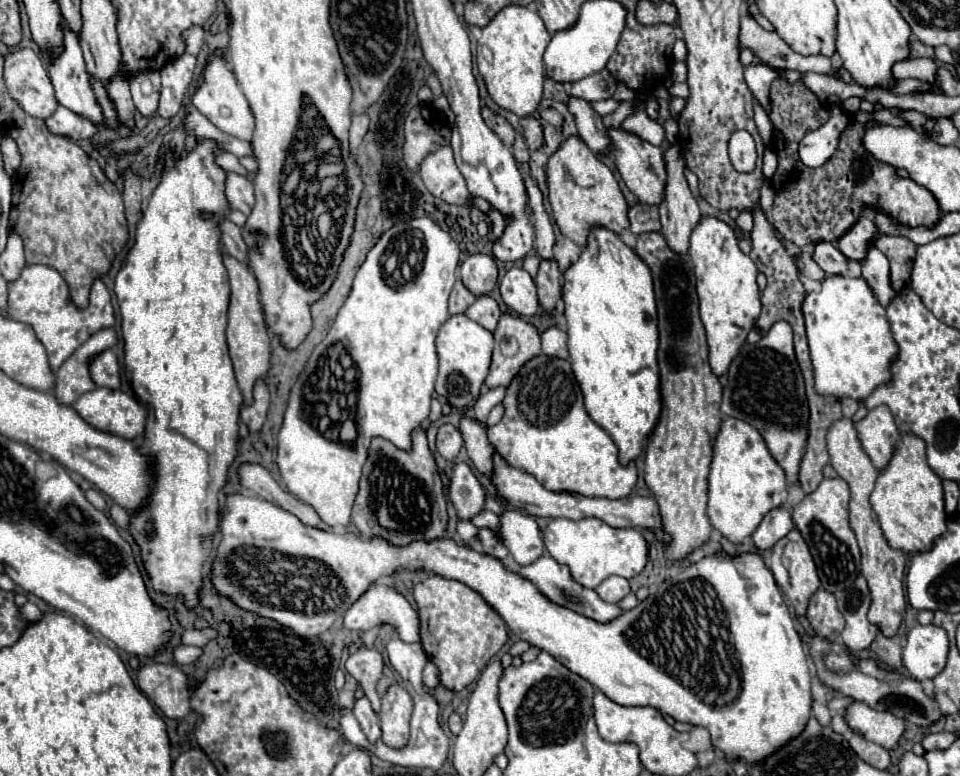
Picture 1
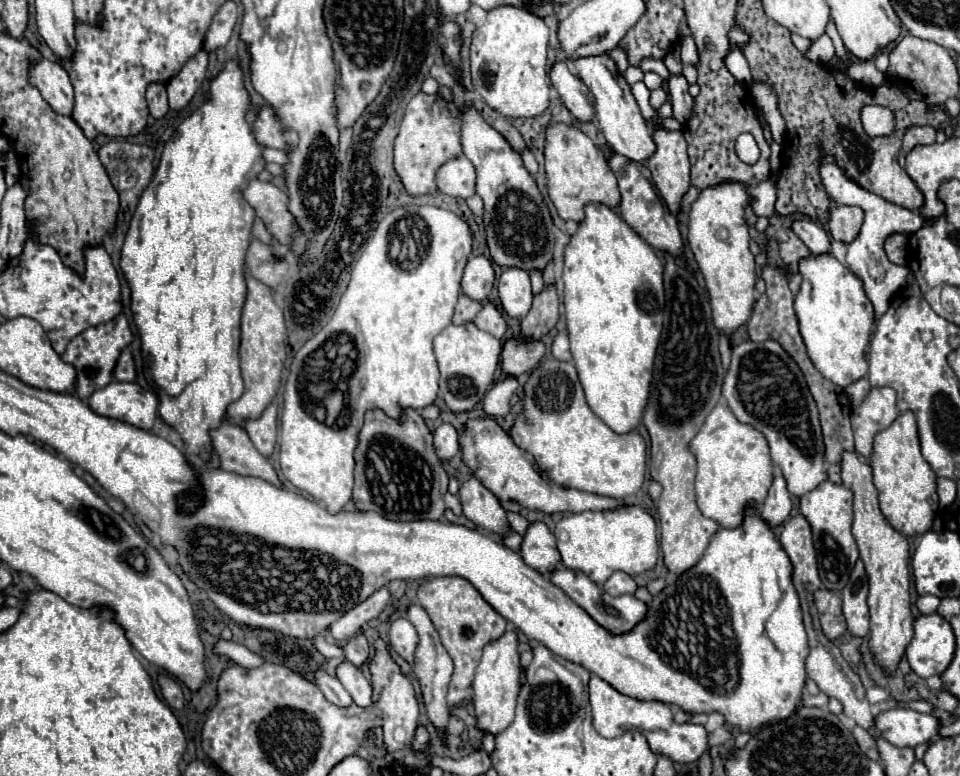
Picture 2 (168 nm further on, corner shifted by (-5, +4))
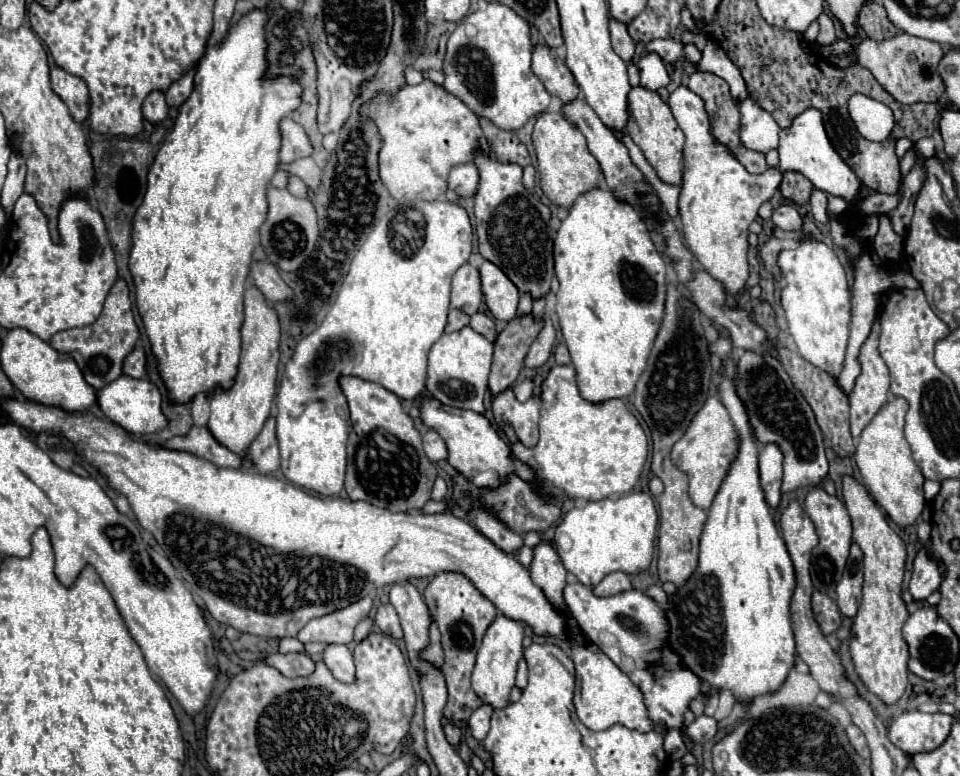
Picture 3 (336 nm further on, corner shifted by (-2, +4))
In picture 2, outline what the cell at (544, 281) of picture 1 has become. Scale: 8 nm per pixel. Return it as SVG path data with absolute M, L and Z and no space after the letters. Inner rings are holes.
M556 284L546 286L534 296L530 312L522 318L522 334L540 340L558 322L558 290Z

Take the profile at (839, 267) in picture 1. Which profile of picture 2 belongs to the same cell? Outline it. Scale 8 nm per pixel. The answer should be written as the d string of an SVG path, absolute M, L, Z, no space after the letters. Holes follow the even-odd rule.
M796 220L792 224L792 230L794 230L794 234L798 238L802 238L802 242L810 248L810 252L814 256L830 252L830 236L816 222L812 222L812 220Z

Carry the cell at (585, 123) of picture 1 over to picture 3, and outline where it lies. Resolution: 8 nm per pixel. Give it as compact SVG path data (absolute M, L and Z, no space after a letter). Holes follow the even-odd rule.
M547 44L533 46L531 70L539 80L543 80L543 86L547 88L549 94L555 94L563 102L577 98L579 88L577 88L577 82L573 80L573 74Z

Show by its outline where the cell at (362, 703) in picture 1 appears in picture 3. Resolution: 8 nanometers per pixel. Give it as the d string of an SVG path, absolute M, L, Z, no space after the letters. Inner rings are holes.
M329 644L323 650L323 662L331 670L331 674L341 682L353 682L355 680L355 664L351 650L341 644Z

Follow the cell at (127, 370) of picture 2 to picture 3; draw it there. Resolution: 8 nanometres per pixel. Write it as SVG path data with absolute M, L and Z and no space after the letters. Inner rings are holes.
M137 346L123 364L123 372L131 378L145 378L147 376L147 368L145 368L145 350L143 346Z

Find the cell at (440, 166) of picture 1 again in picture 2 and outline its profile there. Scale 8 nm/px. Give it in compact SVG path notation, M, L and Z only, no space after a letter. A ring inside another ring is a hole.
M466 156L450 158L436 172L436 186L442 194L454 198L470 198L474 196L474 166Z

